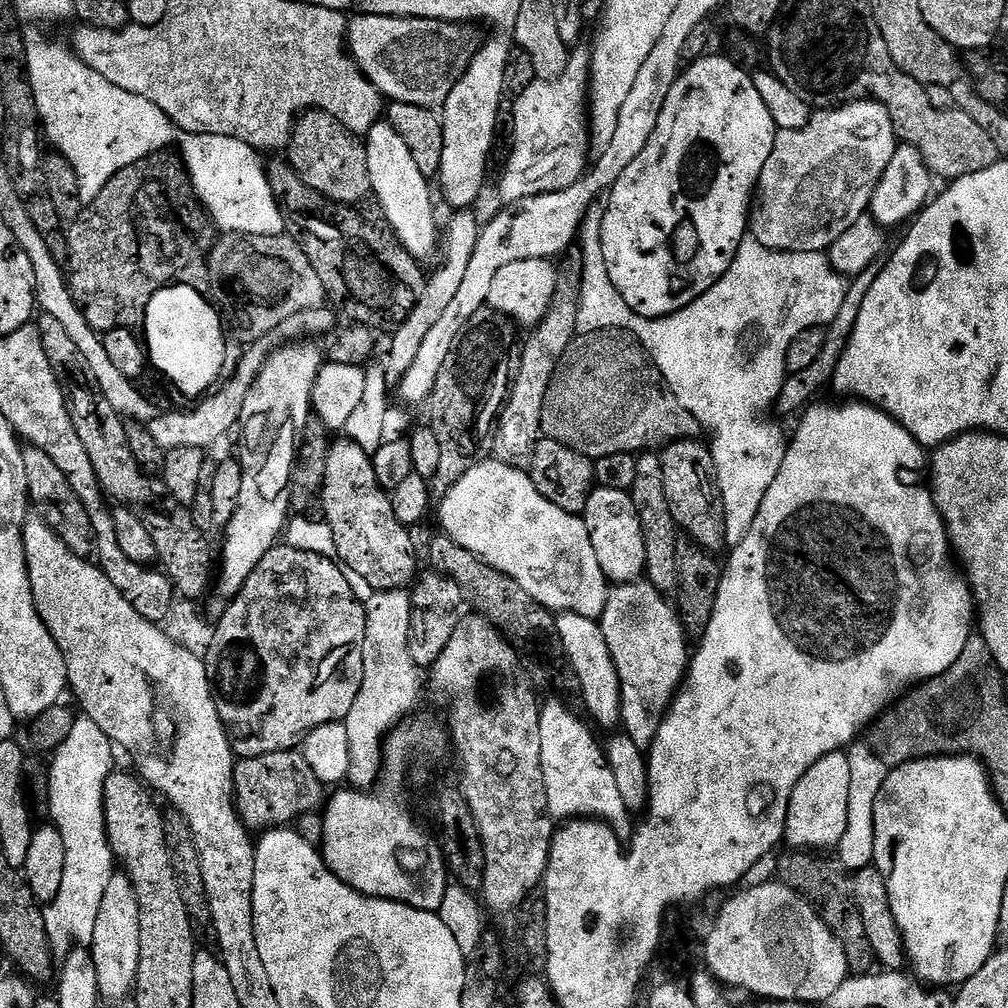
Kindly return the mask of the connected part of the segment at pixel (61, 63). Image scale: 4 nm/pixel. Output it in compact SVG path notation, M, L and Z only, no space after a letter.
M33 39L28 45L28 73L43 131L52 132L52 144L56 147L53 149L66 157L70 166L74 166L80 193L86 202L98 198L102 186L106 186L114 174L126 166L137 164L142 158L171 149L178 137L178 129L172 119L158 110L154 102L130 94L114 86L114 82L106 82L106 78L102 78L98 70L86 66L86 62L82 62L71 47L63 48L60 44L47 44L44 40Z

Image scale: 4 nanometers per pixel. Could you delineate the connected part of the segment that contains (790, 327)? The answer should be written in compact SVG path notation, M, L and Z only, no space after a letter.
M593 206L584 215L584 222L581 224L578 233L578 251L582 258L582 282L580 283L580 305L578 306L576 331L577 333L582 333L597 332L600 328L625 328L626 331L633 332L643 342L644 348L652 356L652 361L655 362L658 370L666 378L674 398L678 398L678 402L682 402L682 406L686 406L686 410L690 410L694 414L694 418L705 433L712 432L712 440L710 439L711 447L716 450L728 448L728 456L722 456L722 454L714 455L714 466L716 467L716 481L720 487L720 497L724 503L724 543L728 546L740 544L742 538L746 538L746 534L750 534L750 526L754 526L754 518L758 518L758 510L762 506L762 498L766 498L766 490L770 490L774 478L778 478L778 470L782 470L782 462L786 458L789 441L787 439L783 440L780 436L772 436L775 434L776 428L770 421L763 420L763 416L764 411L771 404L773 407L780 399L780 391L788 372L786 354L790 350L790 342L794 342L794 338L798 338L798 334L802 334L802 330L813 326L832 324L835 316L838 314L838 310L842 307L842 302L846 298L848 284L845 277L841 276L832 267L831 260L828 259L824 252L779 252L773 248L762 246L762 242L758 242L751 234L748 234L745 235L744 241L738 246L738 254L734 258L734 262L730 262L730 270L726 270L724 277L714 286L710 286L710 290L706 290L706 294L702 294L697 300L690 302L690 306L678 310L672 316L661 316L658 320L647 320L645 316L639 316L637 312L632 312L630 306L626 306L626 302L622 302L622 294L618 294L618 290L614 290L614 286L610 282L610 274L606 274L606 258L602 258L603 221L603 211L599 207Z

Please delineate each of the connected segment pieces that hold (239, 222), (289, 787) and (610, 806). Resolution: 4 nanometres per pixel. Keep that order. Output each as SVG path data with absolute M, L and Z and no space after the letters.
M184 134L179 138L178 152L184 167L188 169L188 177L192 180L196 197L204 205L205 213L209 217L212 215L211 223L221 233L244 232L248 236L278 236L285 231L282 205L270 186L261 153L246 142L238 142L238 138L214 134Z
M303 751L271 752L241 759L236 766L236 810L250 830L288 826L307 812L320 812L326 804L326 785L310 770Z
M560 700L545 703L540 710L542 730L542 776L546 786L549 816L558 822L569 819L597 819L610 825L616 836L622 840L631 839L634 831L634 818L615 784L614 772L609 768L608 758L602 744L592 737L592 732Z

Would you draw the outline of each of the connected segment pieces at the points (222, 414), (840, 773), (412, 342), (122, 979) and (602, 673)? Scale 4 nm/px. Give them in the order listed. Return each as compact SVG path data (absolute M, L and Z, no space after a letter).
M265 338L253 343L249 347L252 349L241 358L236 373L225 382L224 389L217 396L209 395L207 398L201 399L197 403L201 404L193 412L172 412L169 416L157 415L156 419L148 425L150 434L154 434L154 442L158 442L158 446L162 446L165 450L174 448L208 450L211 449L211 444L218 443L232 427L235 429L241 423L240 415L242 414L242 406L246 402L246 394L250 394L250 386L258 378L262 366L268 361L268 357L273 351L274 344L271 344L272 342L271 339Z
M847 753L824 755L802 774L790 798L784 840L796 850L832 850L846 834L846 816L850 806L850 762Z
M460 210L455 213L456 216L448 224L448 229L442 232L442 256L444 252L444 261L440 264L440 269L436 273L427 277L424 285L424 296L414 306L414 310L402 321L395 329L396 337L392 340L392 345L388 348L388 364L386 363L386 372L393 381L403 380L404 375L414 366L414 360L418 358L418 350L422 350L422 342L426 342L426 334L434 330L438 323L438 318L446 311L446 306L458 294L462 287L464 275L466 275L466 266L470 266L470 258L474 258L474 246L478 246L478 238L482 227L481 221L476 221L475 211Z
M114 874L110 886L106 886L106 898L98 910L98 922L94 922L94 938L90 951L94 958L94 970L98 970L98 990L101 1001L116 1004L133 995L142 946L140 907L134 886L126 874Z
M566 612L556 616L556 625L560 642L564 645L564 654L568 657L571 675L578 688L580 684L580 692L584 695L584 704L588 707L589 714L604 728L617 727L620 724L618 670L614 666L614 658L610 658L610 650L599 623L573 612Z

